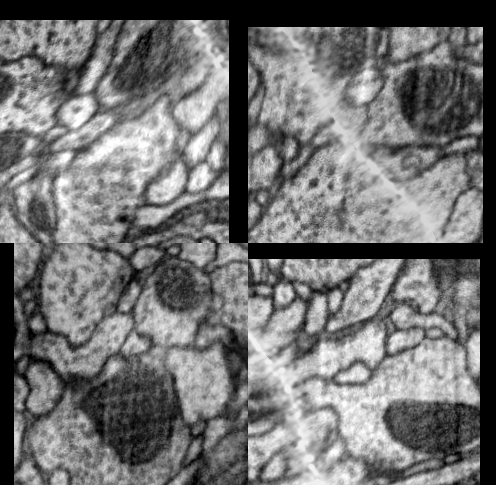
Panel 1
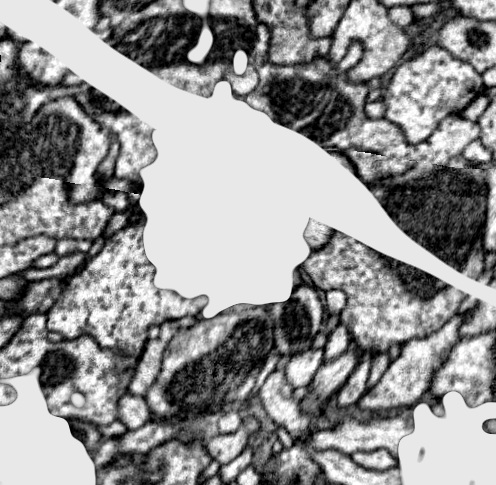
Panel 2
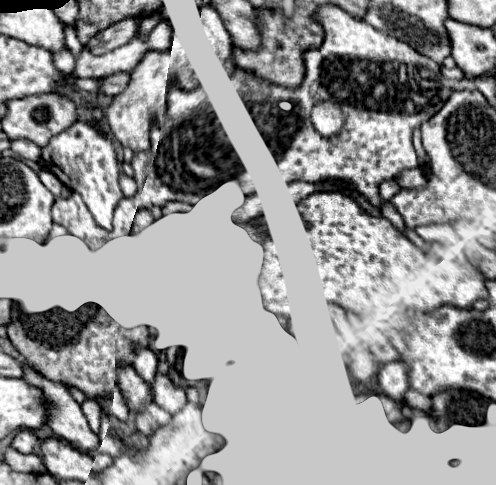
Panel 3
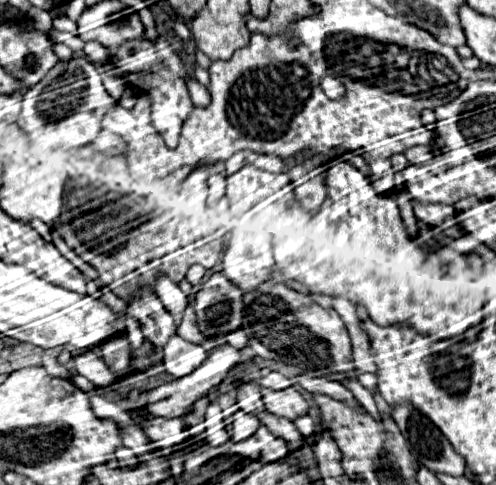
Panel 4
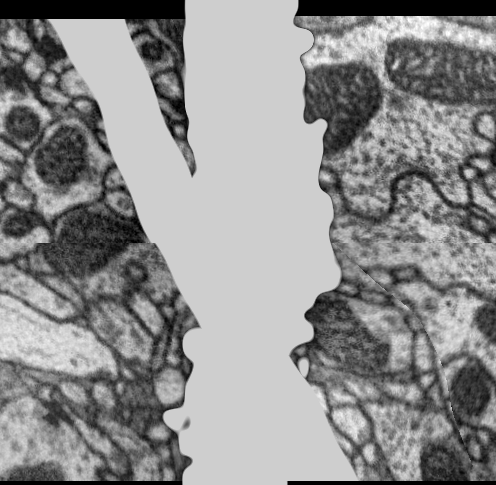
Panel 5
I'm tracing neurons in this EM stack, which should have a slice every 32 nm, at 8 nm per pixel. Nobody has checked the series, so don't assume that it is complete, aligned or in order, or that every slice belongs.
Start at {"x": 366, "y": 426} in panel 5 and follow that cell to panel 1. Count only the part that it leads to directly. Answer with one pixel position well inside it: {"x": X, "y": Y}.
{"x": 195, "y": 111}

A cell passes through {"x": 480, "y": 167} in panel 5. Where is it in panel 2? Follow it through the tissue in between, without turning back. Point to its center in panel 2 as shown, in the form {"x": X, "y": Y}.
{"x": 81, "y": 191}

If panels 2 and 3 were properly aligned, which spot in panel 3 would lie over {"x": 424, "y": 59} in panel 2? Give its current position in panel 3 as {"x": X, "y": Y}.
{"x": 92, "y": 132}

